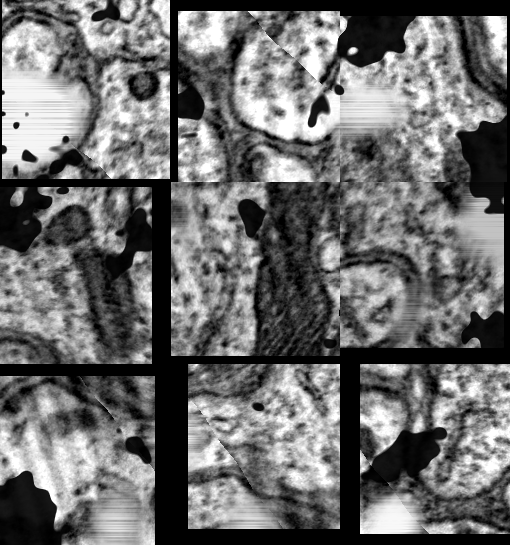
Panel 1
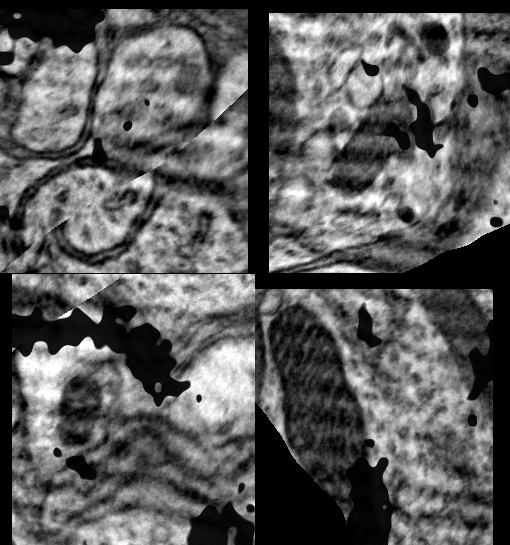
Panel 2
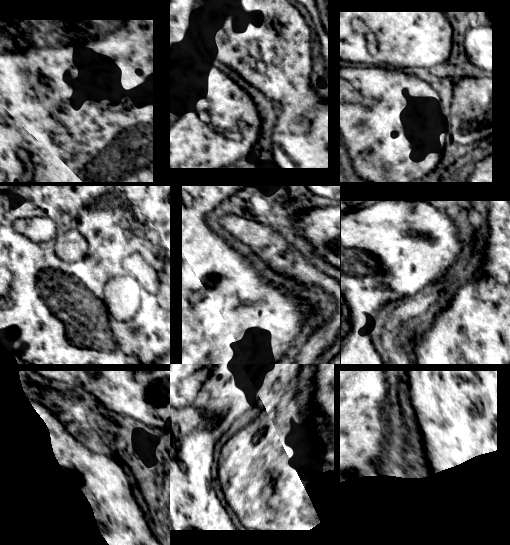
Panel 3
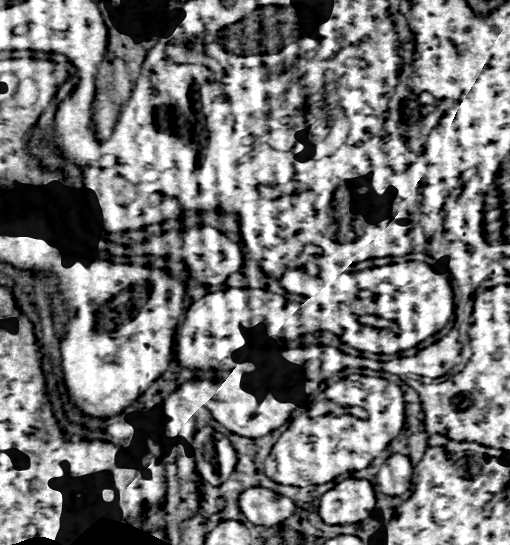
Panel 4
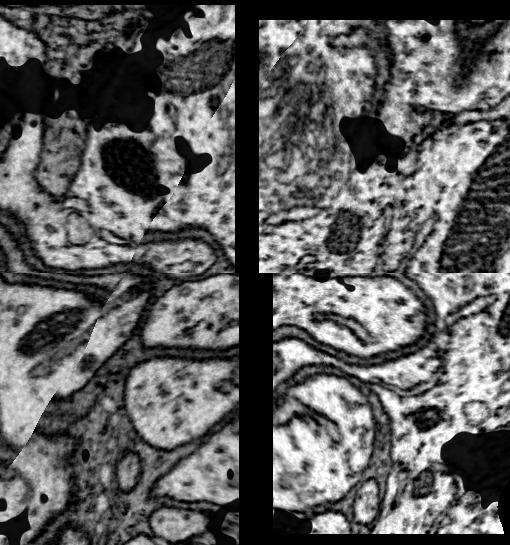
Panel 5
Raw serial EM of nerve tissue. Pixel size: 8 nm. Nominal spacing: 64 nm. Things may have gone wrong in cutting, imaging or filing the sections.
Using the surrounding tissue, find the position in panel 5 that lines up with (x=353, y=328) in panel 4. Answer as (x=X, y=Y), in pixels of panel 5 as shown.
(x=315, y=322)

